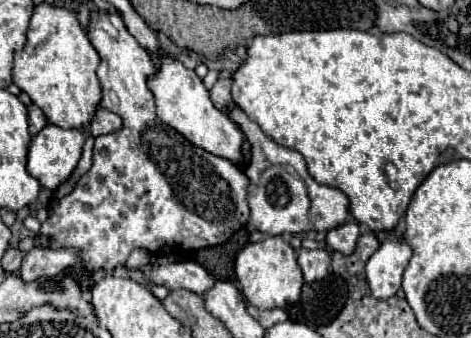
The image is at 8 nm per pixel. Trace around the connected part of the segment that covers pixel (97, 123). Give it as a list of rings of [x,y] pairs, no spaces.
[[[99,107],[97,117],[95,117],[93,123],[91,123],[91,135],[93,135],[93,137],[99,137],[99,135],[115,133],[115,131],[119,131],[121,127],[123,127],[123,121],[121,121],[119,115],[115,115],[115,113]]]

